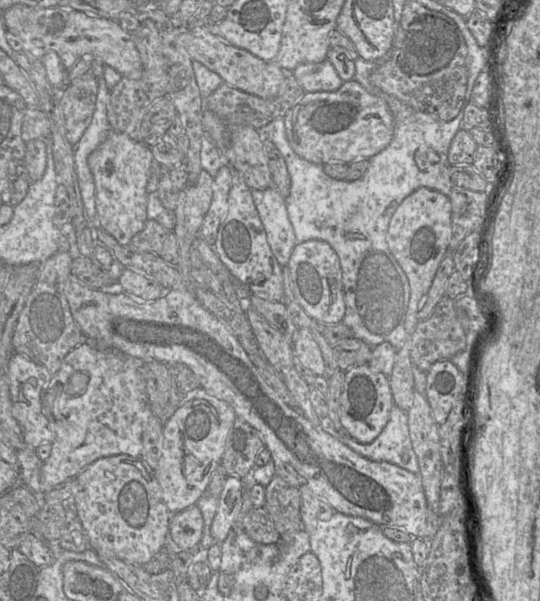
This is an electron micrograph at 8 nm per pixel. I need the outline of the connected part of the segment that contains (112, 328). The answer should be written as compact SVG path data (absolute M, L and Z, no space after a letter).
M71 275L65 284L64 294L86 341L93 342L101 349L119 351L135 361L186 365L196 376L200 388L230 404L237 418L257 431L271 454L275 475L288 485L327 501L336 512L362 517L379 526L402 528L412 538L430 541L437 533L441 516L429 509L419 473L412 473L390 462L373 461L361 456L323 428L315 426L298 410L288 406L252 364L228 326L199 303L191 288L168 289L154 301L141 301L125 292L111 294L89 288Z

